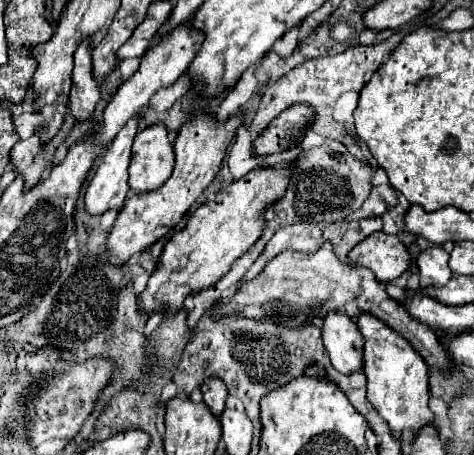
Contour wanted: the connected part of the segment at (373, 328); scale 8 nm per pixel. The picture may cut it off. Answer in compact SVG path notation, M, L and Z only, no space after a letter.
M358 317L356 325L364 337L362 361L368 377L368 401L378 409L380 417L388 421L392 435L400 437L404 429L418 431L422 425L432 423L434 413L428 409L428 365L420 353L416 353L416 349L412 349L412 345L408 345L394 329L376 321L376 317Z

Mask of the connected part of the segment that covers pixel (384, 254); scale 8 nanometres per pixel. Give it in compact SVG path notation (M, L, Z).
M376 231L350 251L350 261L368 267L378 281L392 281L410 267L410 253L396 235Z

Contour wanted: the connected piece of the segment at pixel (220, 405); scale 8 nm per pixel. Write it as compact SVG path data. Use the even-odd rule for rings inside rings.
M208 377L208 381L204 381L204 385L200 389L202 389L202 395L204 395L204 403L218 417L224 411L224 401L226 401L226 395L228 395L224 381L218 381L218 377Z

